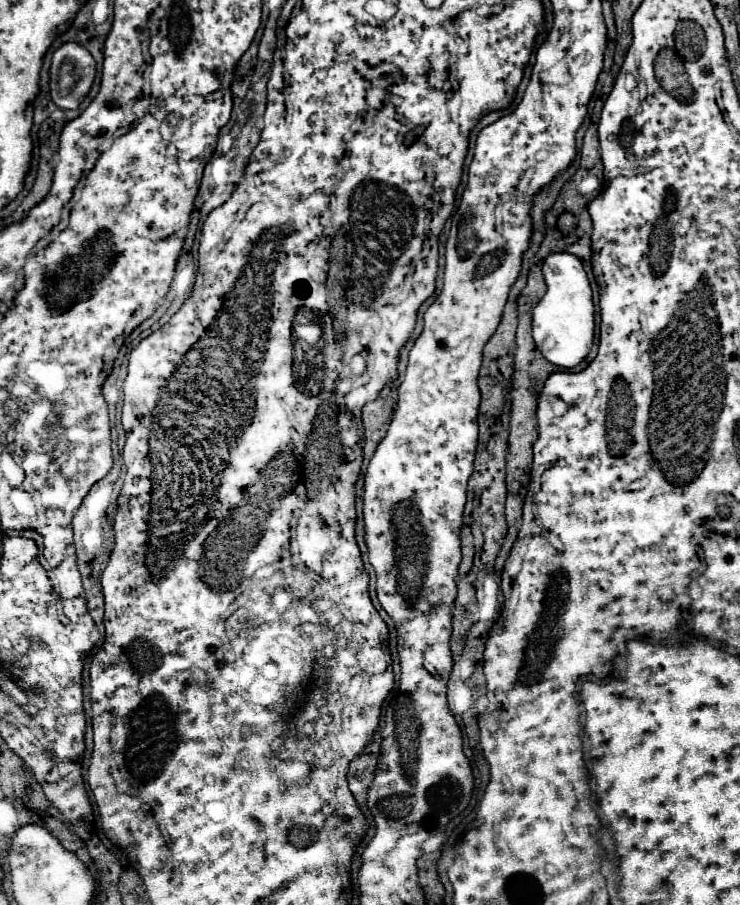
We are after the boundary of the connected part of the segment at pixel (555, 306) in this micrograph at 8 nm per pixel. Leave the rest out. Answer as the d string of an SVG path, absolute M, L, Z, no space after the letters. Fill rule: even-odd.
M570 253L550 255L544 261L542 271L548 291L532 311L534 343L546 361L570 369L588 357L594 343L594 303L590 281L580 259Z

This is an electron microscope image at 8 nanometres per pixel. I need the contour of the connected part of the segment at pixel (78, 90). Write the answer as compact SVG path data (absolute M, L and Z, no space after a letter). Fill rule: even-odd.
M76 43L60 45L52 55L50 97L60 109L78 109L96 77L94 57Z

